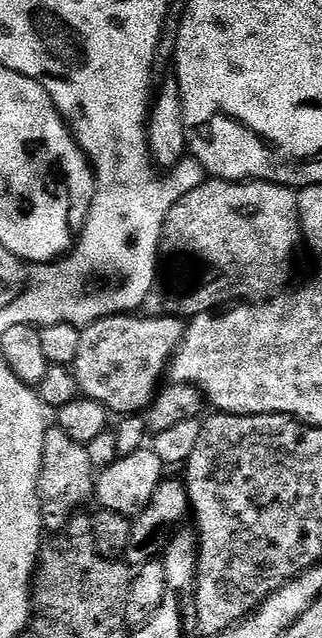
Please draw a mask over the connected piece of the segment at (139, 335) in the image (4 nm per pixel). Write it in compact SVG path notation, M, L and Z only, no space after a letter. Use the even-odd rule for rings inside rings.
M126 312L123 314L114 314L111 318L100 318L97 322L91 323L90 326L84 327L81 330L81 351L79 352L79 356L77 357L77 361L73 363L71 369L67 366L50 366L49 371L47 372L47 376L43 378L41 381L41 385L39 387L39 393L41 395L42 402L45 403L46 407L49 408L60 408L62 406L66 406L67 404L71 404L76 400L79 396L79 391L84 397L90 398L91 400L95 400L99 404L103 404L106 408L108 408L110 415L117 416L137 416L142 412L148 411L151 406L153 406L155 399L159 393L159 387L162 385L161 377L166 377L167 371L170 369L171 363L173 362L175 355L180 351L181 345L185 340L185 334L187 331L187 326L184 321L180 317L176 316L166 316L167 318L133 318L132 313Z

